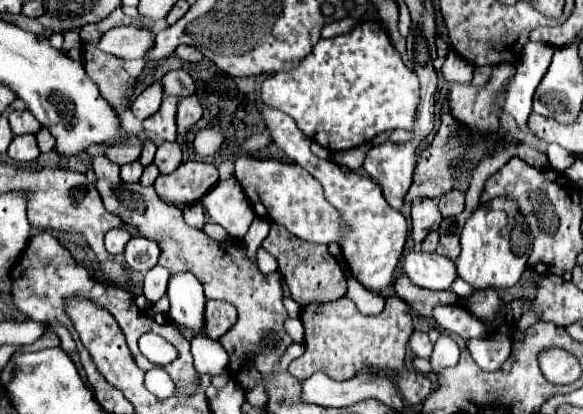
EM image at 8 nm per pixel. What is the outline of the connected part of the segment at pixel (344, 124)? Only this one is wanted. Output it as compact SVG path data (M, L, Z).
M379 21L357 23L351 33L319 39L299 67L263 81L265 105L291 115L301 131L331 151L347 151L393 129L413 129L419 105L419 79L401 61Z

